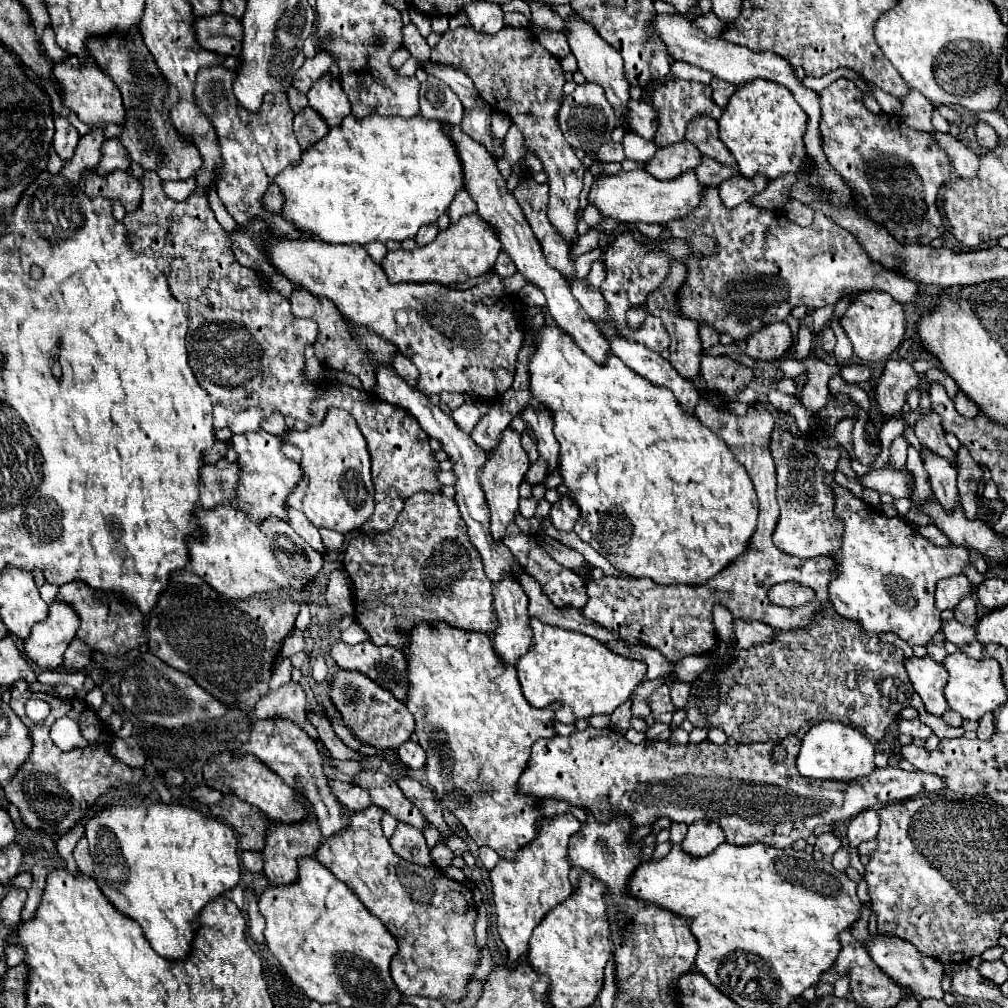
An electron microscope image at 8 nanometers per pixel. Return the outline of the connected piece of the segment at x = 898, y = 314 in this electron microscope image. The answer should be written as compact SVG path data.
M862 292L852 298L850 308L842 316L842 326L852 340L854 352L864 362L880 362L888 358L904 340L906 334L906 314L902 304L898 304L890 294L886 292Z

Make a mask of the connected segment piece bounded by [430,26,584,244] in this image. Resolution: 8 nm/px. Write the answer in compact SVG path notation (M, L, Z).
M472 26L448 30L432 48L430 58L434 62L458 66L460 70L464 70L474 80L482 100L498 112L510 114L510 118L518 124L518 128L526 136L528 152L534 152L542 160L544 172L548 174L548 218L554 228L562 232L562 236L572 244L576 238L576 210L578 194L582 190L584 166L576 158L572 146L566 146L566 140L562 138L562 132L554 118L562 104L562 86L566 82L560 60L554 58L546 48L542 48L538 38L528 28L508 26L492 36L478 34Z

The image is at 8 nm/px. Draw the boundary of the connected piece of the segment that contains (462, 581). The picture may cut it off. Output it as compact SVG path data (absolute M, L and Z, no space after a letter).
M418 492L404 502L402 512L396 518L394 528L380 536L354 536L346 544L344 554L344 570L354 586L354 606L356 606L356 622L370 634L370 640L378 646L394 646L400 648L406 644L406 638L396 632L396 628L412 628L412 624L426 620L436 622L444 620L450 626L474 632L492 634L498 626L496 614L492 610L492 582L486 578L482 570L482 558L478 558L478 550L470 542L466 534L464 520L458 512L456 500L446 498L444 494Z

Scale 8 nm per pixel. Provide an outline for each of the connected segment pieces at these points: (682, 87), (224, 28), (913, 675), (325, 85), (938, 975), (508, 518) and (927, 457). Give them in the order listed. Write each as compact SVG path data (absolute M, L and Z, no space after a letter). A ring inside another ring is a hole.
M671 74L667 76L664 84L656 86L656 90L652 92L652 106L658 108L658 114L660 114L660 126L658 126L658 134L654 138L654 142L658 146L668 146L672 142L682 140L684 138L684 132L686 132L686 126L688 126L688 122L692 120L694 114L704 113L717 121L723 112L713 100L710 85L703 85L696 81L677 79ZM704 98L708 99L704 100ZM692 108L698 108L698 110L694 112Z
M218 12L206 18L196 18L194 32L204 50L220 56L238 56L242 52L242 22L228 14Z
M926 654L922 658L906 658L906 672L914 690L922 698L924 708L934 716L942 716L948 710L948 702L944 698L944 686L948 682L946 668Z
M330 72L322 74L308 90L308 104L326 120L328 126L336 126L350 114L350 102L340 86L340 80Z
M876 932L876 934L868 934L866 948L868 948L872 960L890 978L894 978L902 986L910 986L916 996L920 996L920 998L936 998L936 1000L944 998L944 990L940 986L940 980L942 980L942 974L944 974L942 966L934 958L918 952L914 946L910 946L910 942L906 942L906 940L898 938L898 936L888 936L888 934Z
M506 428L502 432L496 448L492 452L488 452L484 466L478 470L478 480L484 490L488 510L490 510L490 532L496 538L496 542L502 540L506 526L514 520L514 512L518 510L518 498L520 498L518 488L520 488L520 482L524 480L528 466L530 466L530 460L528 460L526 450L520 444L520 432Z
M922 446L922 460L924 460L924 468L930 476L934 496L938 498L938 502L942 502L944 510L952 510L958 500L956 466L950 460L934 454L926 446Z

